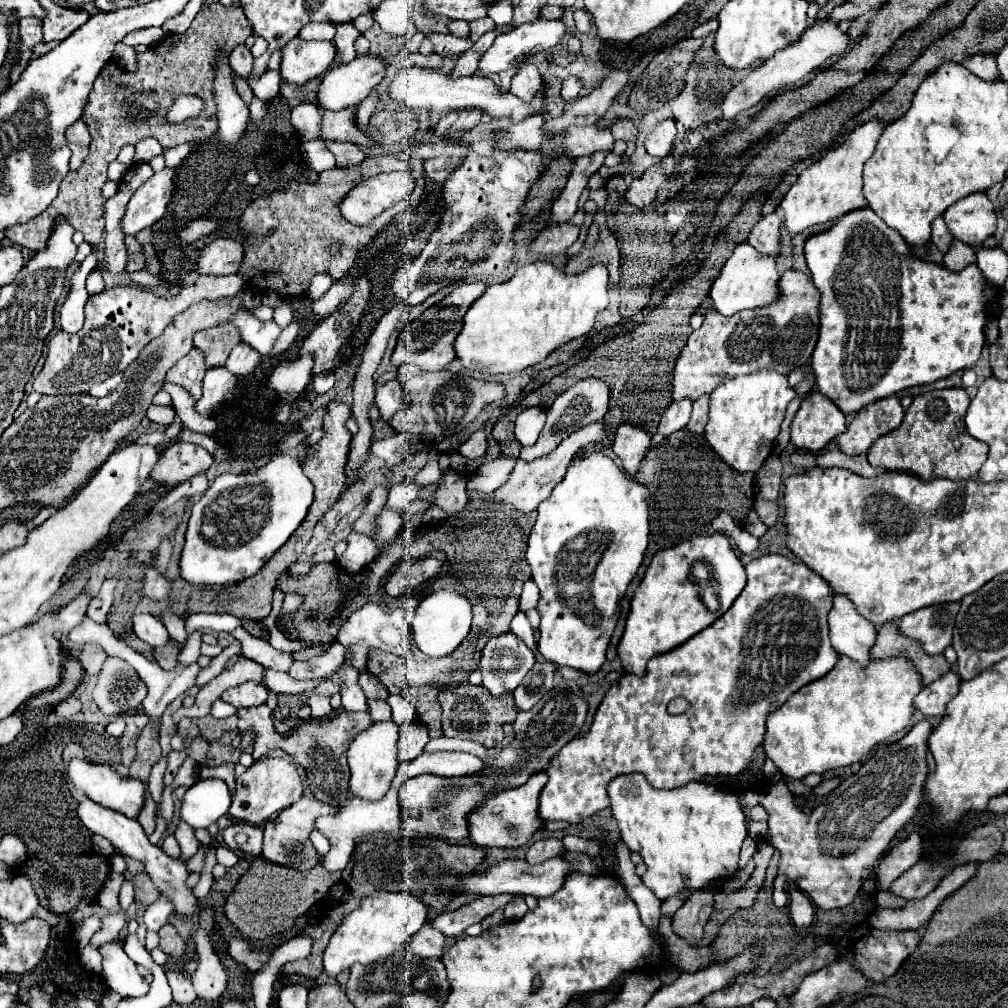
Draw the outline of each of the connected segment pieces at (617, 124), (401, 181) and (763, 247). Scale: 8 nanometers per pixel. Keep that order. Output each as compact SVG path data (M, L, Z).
M614 118L612 126L608 126L608 130L612 130L612 136L618 140L634 140L638 136L638 128L634 124L634 120L630 118Z
M408 172L378 174L352 188L340 204L340 210L348 222L364 226L386 208L410 196L414 186L416 182Z
M772 212L758 220L758 224L752 228L748 242L762 254L778 254L778 242L780 242L780 224L782 218Z

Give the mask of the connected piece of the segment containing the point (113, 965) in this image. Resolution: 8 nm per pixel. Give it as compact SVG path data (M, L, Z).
M112 940L100 946L104 972L110 978L110 988L118 994L126 996L144 996L148 992L148 984L138 974L136 964L130 960L130 956L124 952L122 940Z

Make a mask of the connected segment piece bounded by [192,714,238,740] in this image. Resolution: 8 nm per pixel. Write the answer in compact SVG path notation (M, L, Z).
M204 716L204 718L192 718L192 722L196 726L200 726L200 734L206 738L206 740L216 740L220 738L224 732L232 730L236 724L238 724L238 716L228 716L224 720L216 720L212 716Z

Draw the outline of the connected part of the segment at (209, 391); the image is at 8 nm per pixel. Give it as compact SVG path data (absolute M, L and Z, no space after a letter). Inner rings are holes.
M210 368L202 382L202 398L196 402L198 414L210 414L214 406L224 402L226 392L236 384L236 376L228 374L226 368Z

